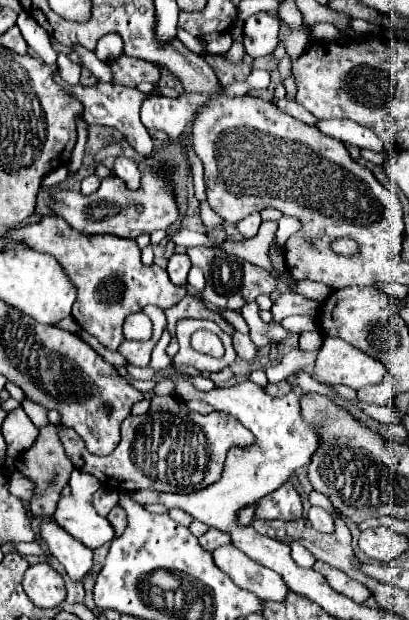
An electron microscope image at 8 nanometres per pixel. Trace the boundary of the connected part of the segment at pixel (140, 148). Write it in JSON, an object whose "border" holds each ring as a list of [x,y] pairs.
{"border":[[[57,75],[57,81],[59,81],[59,85],[63,85],[67,91],[71,91],[83,103],[83,107],[85,107],[83,121],[87,125],[107,125],[107,127],[115,127],[137,149],[139,155],[153,153],[153,139],[149,137],[147,129],[139,121],[139,107],[143,103],[143,99],[147,99],[149,95],[141,93],[135,87],[125,87],[125,85],[117,85],[117,83],[95,83],[93,87],[83,87],[83,85],[69,87],[67,83],[61,81],[59,75]]]}

